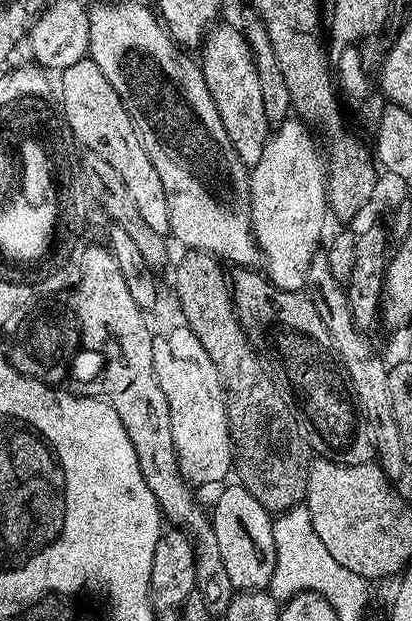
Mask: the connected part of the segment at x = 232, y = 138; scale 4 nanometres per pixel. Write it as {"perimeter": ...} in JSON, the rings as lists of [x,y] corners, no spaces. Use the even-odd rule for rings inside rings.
{"perimeter":[[[216,23],[207,30],[202,42],[203,49],[203,81],[209,91],[217,111],[221,115],[221,123],[229,135],[229,143],[237,151],[237,159],[248,167],[261,160],[261,151],[265,151],[265,143],[269,136],[269,126],[265,119],[265,103],[261,99],[261,79],[257,79],[257,67],[253,63],[253,55],[249,43],[245,39],[242,28],[234,29],[231,25]]]}

